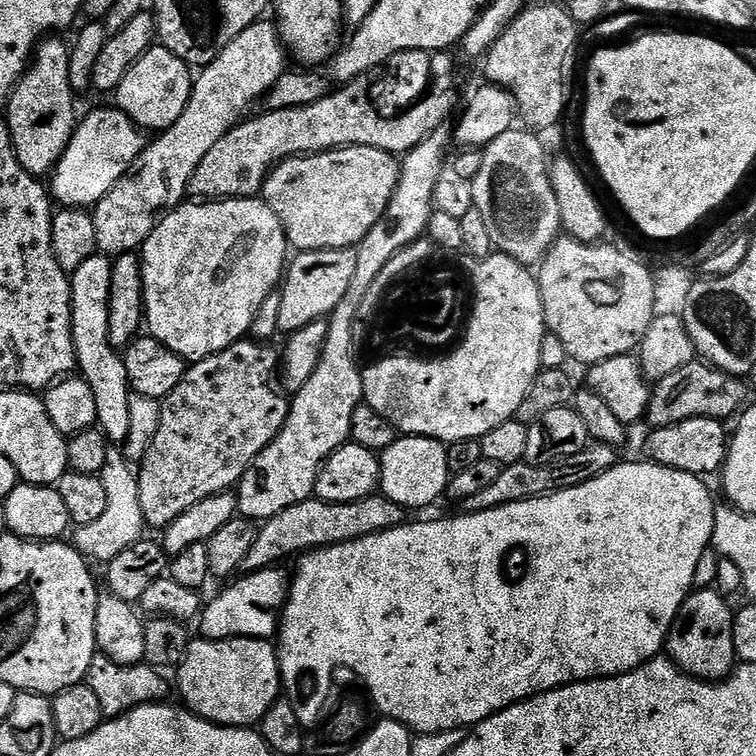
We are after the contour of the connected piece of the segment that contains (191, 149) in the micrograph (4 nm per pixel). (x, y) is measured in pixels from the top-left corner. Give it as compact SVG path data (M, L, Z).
M258 22L254 26L242 30L242 34L238 34L238 38L234 38L234 42L223 45L219 49L220 53L217 56L215 53L201 67L205 68L193 79L190 102L186 102L186 110L182 110L178 122L174 122L174 126L170 126L165 132L159 133L153 139L156 141L153 144L151 141L145 147L143 154L137 158L132 171L116 183L114 190L110 190L110 194L106 194L106 198L102 198L95 204L92 217L94 218L94 234L98 236L96 247L103 255L109 258L127 256L143 248L146 238L150 238L156 223L167 212L172 211L173 208L179 208L181 204L185 203L188 196L188 183L194 170L198 170L202 158L206 158L206 154L210 154L210 150L214 150L214 146L218 146L218 142L222 142L225 134L253 111L253 109L251 110L252 103L259 96L260 99L267 97L274 82L278 82L278 78L284 76L286 49L280 39L277 25L272 22L264 23Z

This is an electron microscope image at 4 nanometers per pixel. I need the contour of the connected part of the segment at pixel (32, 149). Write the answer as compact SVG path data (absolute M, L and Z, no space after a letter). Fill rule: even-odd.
M60 38L45 39L35 49L30 67L16 81L6 105L8 129L18 162L37 178L47 177L54 171L78 123L76 108L72 105L74 93L70 86L70 48L67 43L56 39Z

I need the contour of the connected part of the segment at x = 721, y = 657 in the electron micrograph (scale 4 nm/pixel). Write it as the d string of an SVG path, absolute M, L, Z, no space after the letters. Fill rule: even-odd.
M712 588L693 591L684 600L672 631L668 634L667 655L681 672L697 680L723 680L732 675L738 659L734 648L734 608L731 608Z

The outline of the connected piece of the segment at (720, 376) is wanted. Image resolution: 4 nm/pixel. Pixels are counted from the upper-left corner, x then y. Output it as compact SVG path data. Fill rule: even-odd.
M707 362L682 366L682 370L674 370L674 374L655 381L648 403L647 423L650 422L652 428L661 428L674 422L686 422L686 418L714 418L728 422L732 415L735 417L741 411L745 403L744 384L741 377L728 376L721 368L713 368Z

